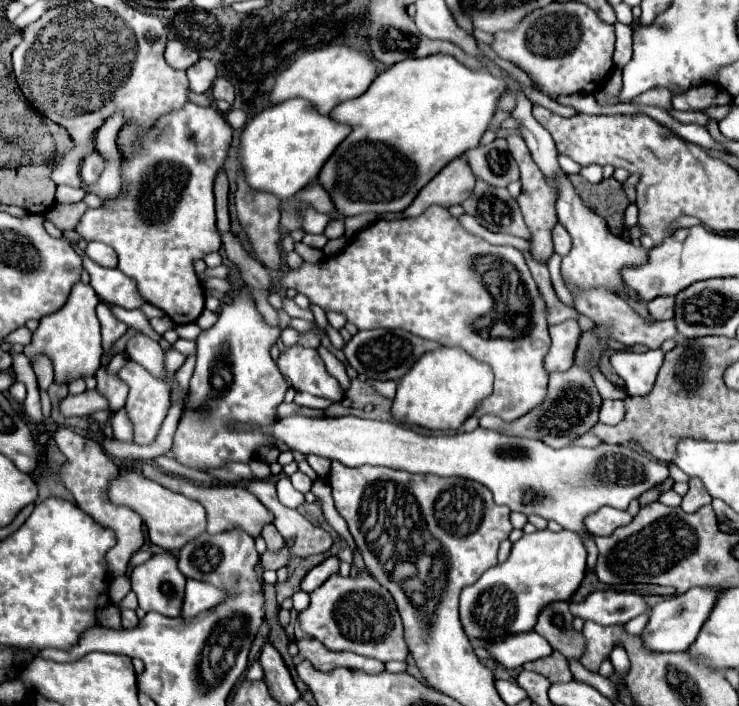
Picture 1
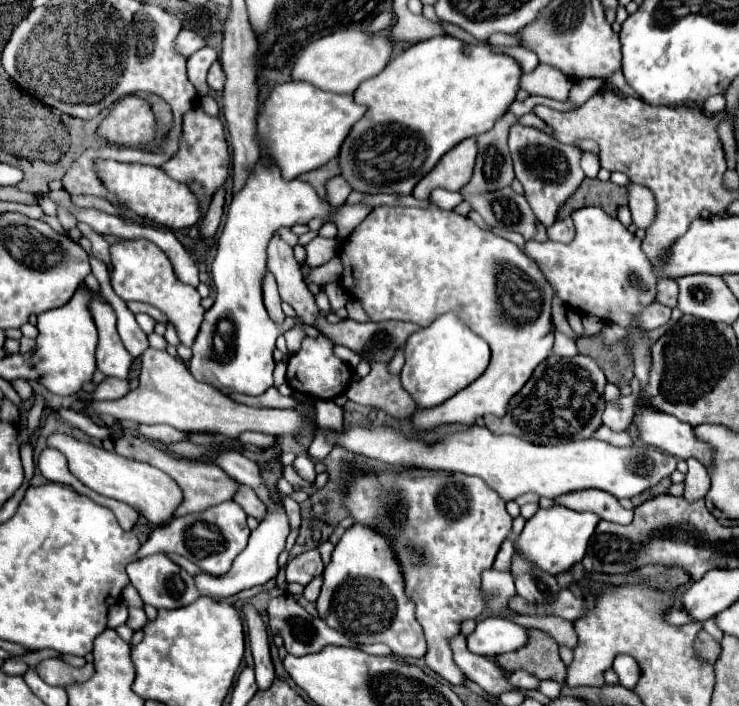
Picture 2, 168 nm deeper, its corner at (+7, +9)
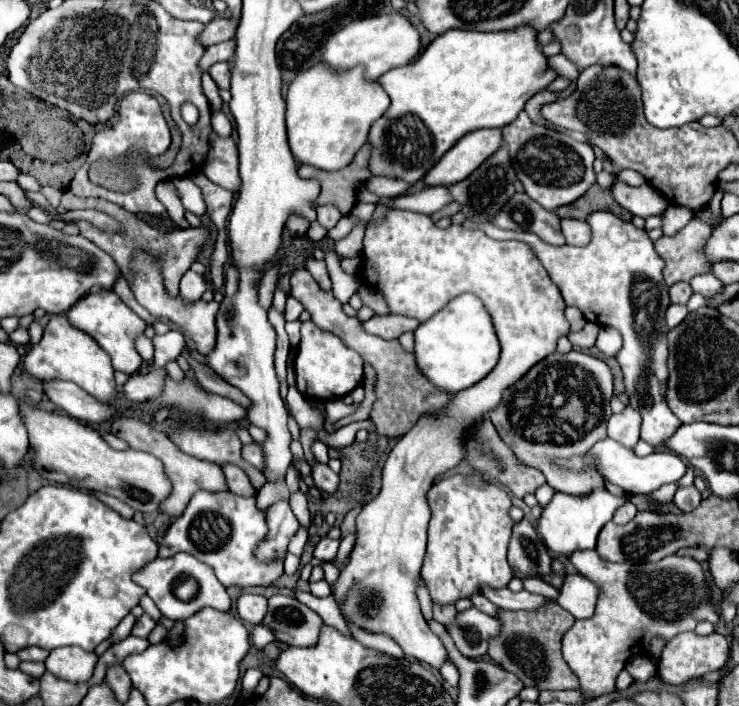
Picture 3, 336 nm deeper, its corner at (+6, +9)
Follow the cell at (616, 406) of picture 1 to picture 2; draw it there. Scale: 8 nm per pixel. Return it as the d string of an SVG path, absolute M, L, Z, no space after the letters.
M635 389L629 397L619 397L615 403L607 403L607 409L603 413L603 425L607 425L611 431L627 431L633 415L635 415L635 407L637 407L637 397L639 391Z

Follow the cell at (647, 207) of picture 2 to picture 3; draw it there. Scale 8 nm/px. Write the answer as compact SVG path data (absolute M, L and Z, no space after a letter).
M668 205L660 217L662 217L664 235L674 235L676 231L680 231L690 221L692 213L680 205Z

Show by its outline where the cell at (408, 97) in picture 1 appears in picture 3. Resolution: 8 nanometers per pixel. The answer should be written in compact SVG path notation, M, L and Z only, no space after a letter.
M532 27L506 31L506 35L450 29L444 35L438 35L412 63L396 67L378 79L392 103L386 115L382 115L370 127L368 143L372 145L372 153L368 159L368 169L376 177L402 179L414 185L440 161L448 149L458 143L458 139L476 129L504 127L506 123L512 123L524 109L524 103L554 79L556 73L548 67L546 57L540 53L536 31Z

